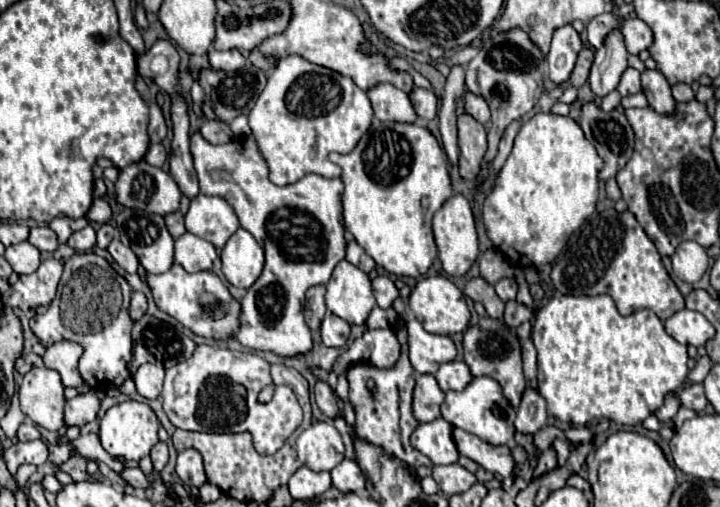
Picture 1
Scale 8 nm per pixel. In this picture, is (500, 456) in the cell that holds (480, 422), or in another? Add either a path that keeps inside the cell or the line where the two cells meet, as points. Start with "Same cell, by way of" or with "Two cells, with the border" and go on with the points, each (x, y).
Two cells, with the border (453, 428), (463, 429), (472, 435), (476, 435), (482, 441), (490, 443), (490, 445), (502, 446), (514, 443)

